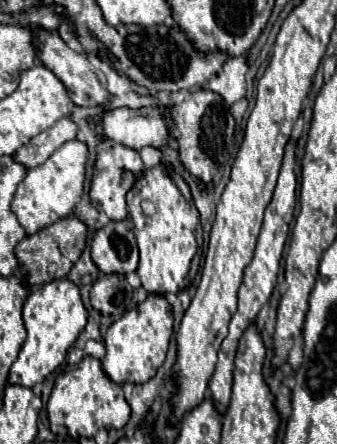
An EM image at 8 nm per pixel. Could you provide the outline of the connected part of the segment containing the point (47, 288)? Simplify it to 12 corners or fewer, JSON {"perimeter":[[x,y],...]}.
{"perimeter":[[68,278],[32,286],[8,384],[32,388],[66,360],[88,312]]}

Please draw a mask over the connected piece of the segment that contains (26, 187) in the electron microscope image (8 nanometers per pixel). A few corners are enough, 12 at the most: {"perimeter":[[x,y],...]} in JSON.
{"perimeter":[[86,144],[26,172],[10,208],[28,236],[74,212]]}

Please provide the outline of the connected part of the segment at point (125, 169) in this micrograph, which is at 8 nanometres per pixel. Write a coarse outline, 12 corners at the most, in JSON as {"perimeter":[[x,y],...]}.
{"perimeter":[[122,144],[100,150],[90,202],[124,220],[126,192],[144,172],[140,154]]}

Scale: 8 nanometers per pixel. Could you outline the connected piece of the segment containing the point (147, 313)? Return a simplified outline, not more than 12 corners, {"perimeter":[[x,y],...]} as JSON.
{"perimeter":[[148,294],[104,336],[104,372],[148,382],[172,338],[172,306]]}

